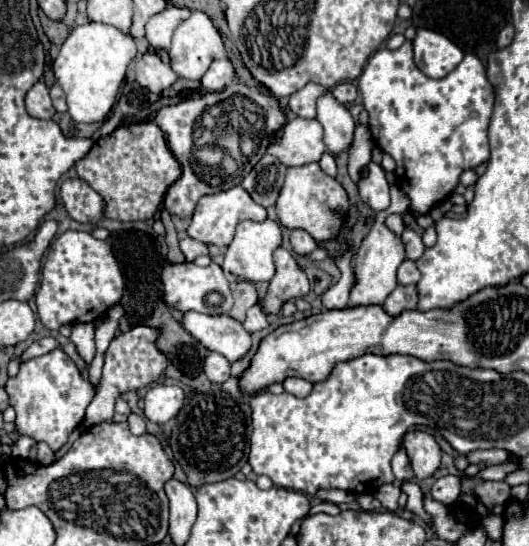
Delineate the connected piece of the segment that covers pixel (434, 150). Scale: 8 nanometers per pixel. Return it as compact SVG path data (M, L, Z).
M410 41L400 49L376 51L364 73L358 79L358 91L362 93L362 105L368 111L368 127L376 145L396 161L396 183L410 197L410 213L426 215L432 205L446 199L458 185L462 171L476 169L488 161L488 123L494 107L494 87L486 77L482 61L468 53L464 61L446 77L430 79L414 63L410 53Z

